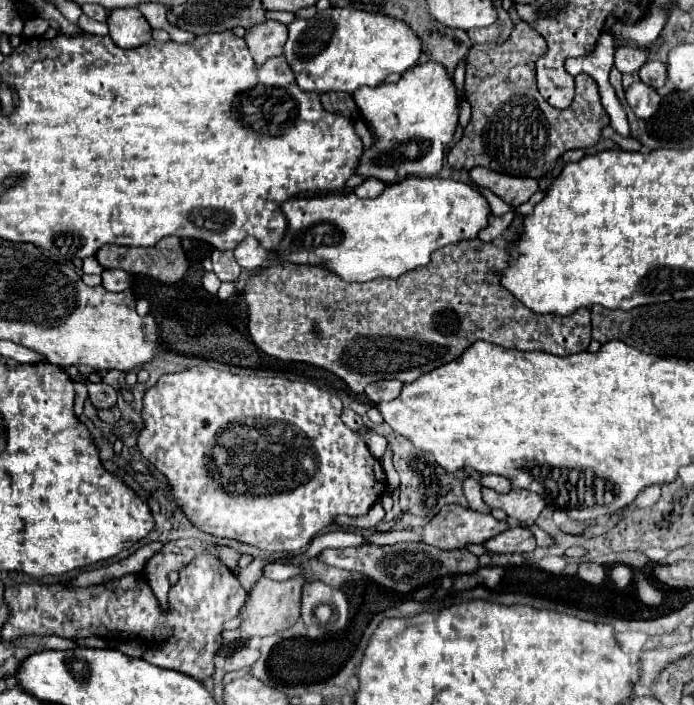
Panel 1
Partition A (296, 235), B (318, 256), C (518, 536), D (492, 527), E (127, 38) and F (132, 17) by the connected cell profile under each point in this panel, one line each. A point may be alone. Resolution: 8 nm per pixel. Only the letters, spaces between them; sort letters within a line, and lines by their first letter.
A B
C
D
E F

